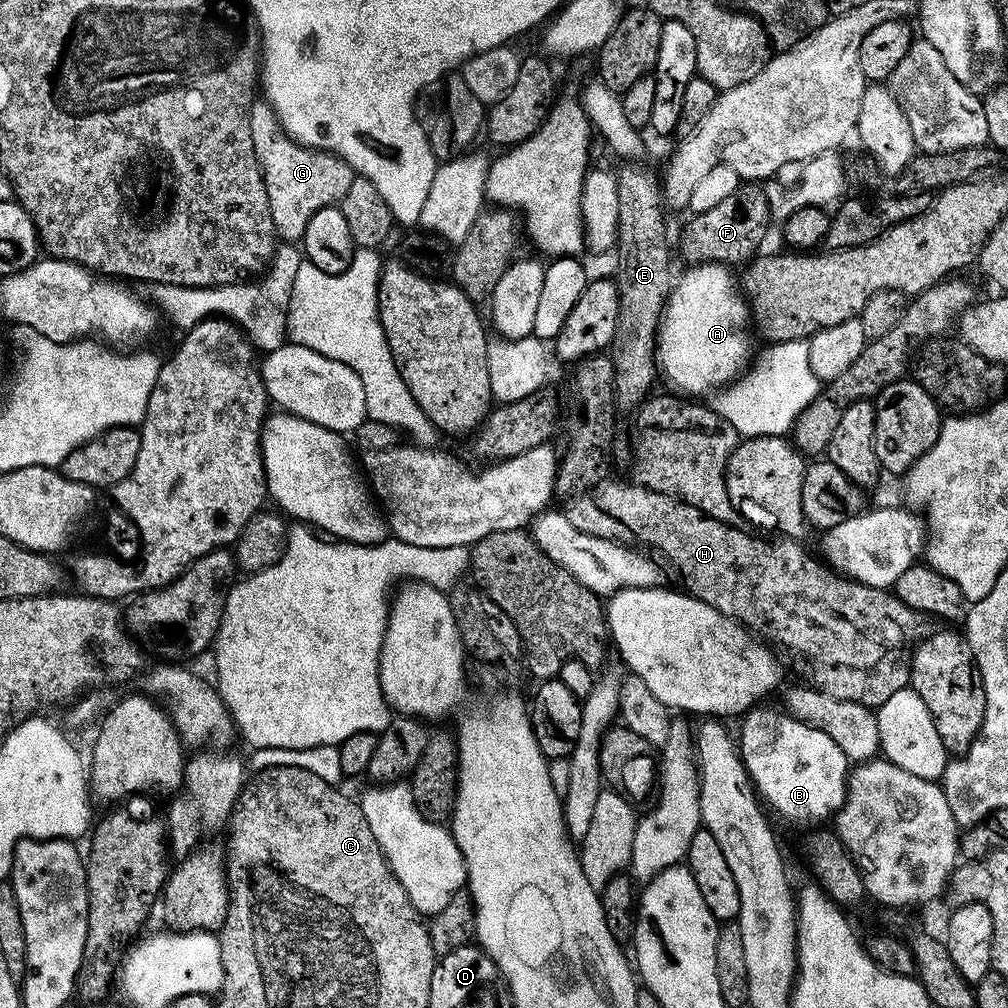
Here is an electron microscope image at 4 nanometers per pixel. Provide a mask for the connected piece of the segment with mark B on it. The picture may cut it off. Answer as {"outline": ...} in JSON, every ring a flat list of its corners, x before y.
{"outline":[[756,706,743,717,740,740,738,736,740,759,744,762,744,769,748,771,749,781,754,785,759,799,792,824,812,824,827,816,828,819,835,817,844,805,844,793,848,791,850,761,846,754,842,754,838,742,834,742,830,734,822,734,822,730,811,728,783,711,775,712,772,708,764,707]]}

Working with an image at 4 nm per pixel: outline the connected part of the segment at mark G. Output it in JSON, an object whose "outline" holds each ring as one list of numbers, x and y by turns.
{"outline":[[257,99,248,109,248,117,250,134,254,138,254,154,264,172,266,198,270,198,270,218,274,218,277,237,284,242,303,241,310,218,314,218,318,210,339,205,357,175,341,156,291,140,267,100]]}

